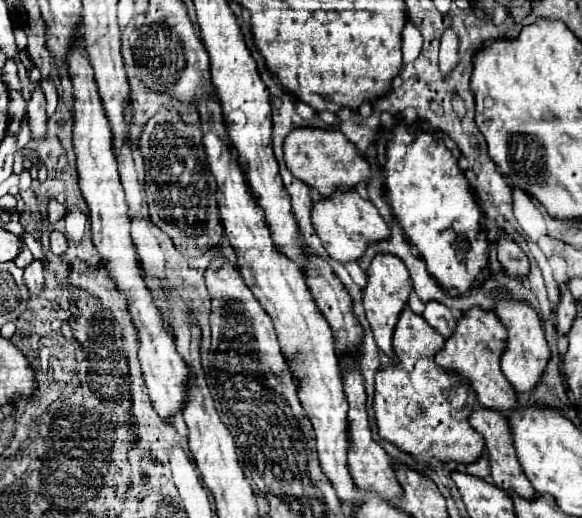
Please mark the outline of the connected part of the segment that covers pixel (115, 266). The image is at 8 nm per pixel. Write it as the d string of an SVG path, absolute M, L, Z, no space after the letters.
M81 47L69 55L69 73L73 83L73 95L75 95L75 125L73 125L73 145L77 153L77 171L79 171L79 187L89 207L89 219L91 219L91 233L93 233L93 245L101 255L103 269L107 271L109 279L115 283L117 291L127 301L127 311L133 321L133 329L137 331L137 343L139 343L139 363L141 363L141 375L145 379L145 385L149 389L149 397L153 401L155 411L167 419L181 411L181 399L183 399L183 387L187 363L177 351L173 333L165 327L161 311L155 305L155 299L151 291L145 285L141 263L137 259L137 247L131 237L131 217L129 207L125 201L125 189L119 179L117 161L113 155L113 143L111 143L111 127L105 117L103 105L99 101L97 85L93 79L93 69L89 65L89 59L83 57Z

